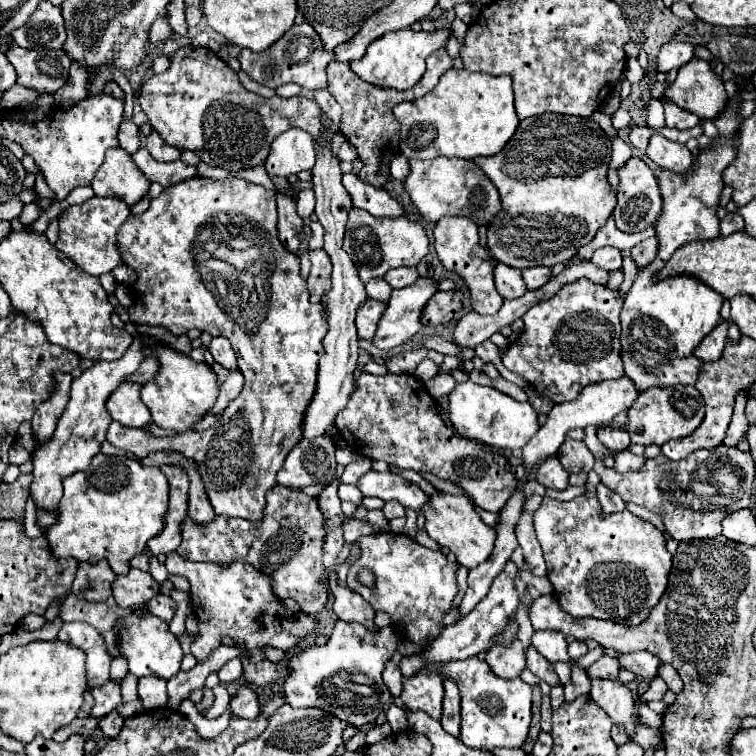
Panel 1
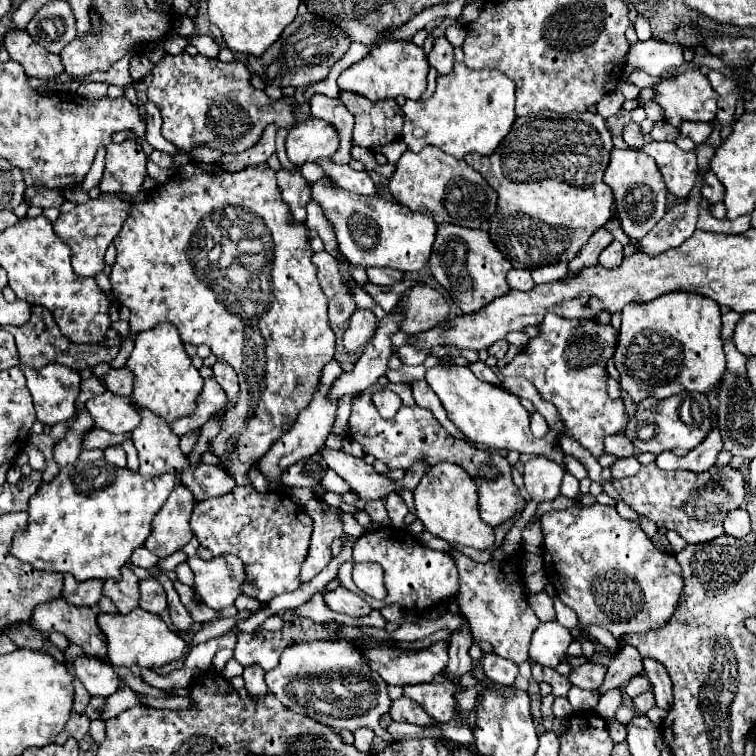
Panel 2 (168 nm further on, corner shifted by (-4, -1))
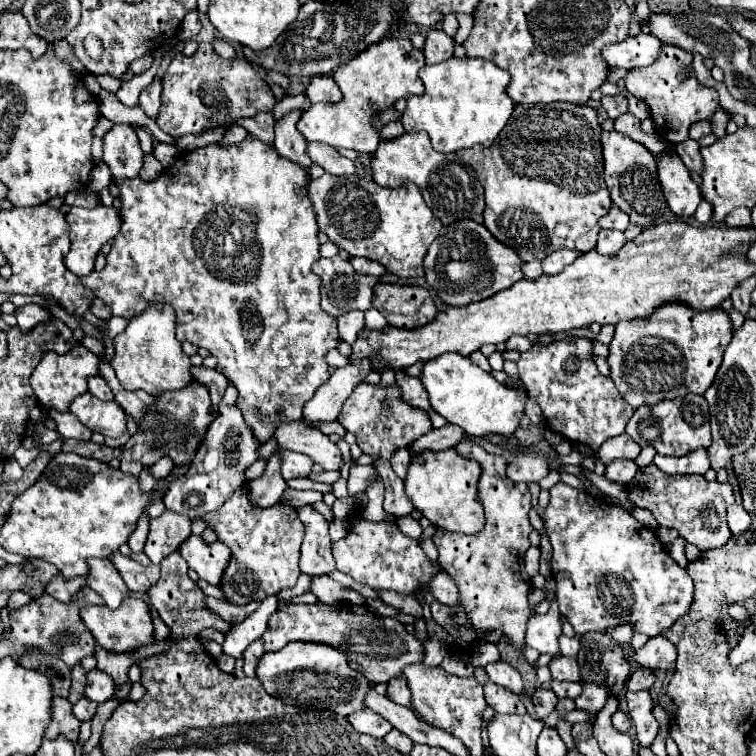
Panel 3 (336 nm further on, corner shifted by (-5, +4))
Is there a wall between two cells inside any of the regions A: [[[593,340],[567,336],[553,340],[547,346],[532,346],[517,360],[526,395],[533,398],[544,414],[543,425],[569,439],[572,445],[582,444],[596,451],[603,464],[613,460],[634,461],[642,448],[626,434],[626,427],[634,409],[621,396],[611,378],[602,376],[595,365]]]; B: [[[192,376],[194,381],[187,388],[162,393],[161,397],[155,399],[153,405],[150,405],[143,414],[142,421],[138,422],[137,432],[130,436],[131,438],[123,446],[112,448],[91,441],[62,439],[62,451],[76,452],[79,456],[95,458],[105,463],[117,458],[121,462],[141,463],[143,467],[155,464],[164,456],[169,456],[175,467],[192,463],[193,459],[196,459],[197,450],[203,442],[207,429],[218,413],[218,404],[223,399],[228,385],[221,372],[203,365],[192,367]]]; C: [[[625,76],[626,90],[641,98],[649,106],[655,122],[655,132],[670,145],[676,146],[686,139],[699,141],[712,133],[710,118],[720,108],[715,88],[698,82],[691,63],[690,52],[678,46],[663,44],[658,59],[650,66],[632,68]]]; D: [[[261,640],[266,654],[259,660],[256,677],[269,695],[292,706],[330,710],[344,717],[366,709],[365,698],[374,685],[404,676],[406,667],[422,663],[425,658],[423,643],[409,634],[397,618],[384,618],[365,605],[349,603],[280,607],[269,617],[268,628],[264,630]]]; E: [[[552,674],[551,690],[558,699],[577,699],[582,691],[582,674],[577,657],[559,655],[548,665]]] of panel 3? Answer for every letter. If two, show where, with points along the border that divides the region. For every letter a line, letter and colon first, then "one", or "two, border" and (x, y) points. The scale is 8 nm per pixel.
A: two, border (625, 433), (609, 437), (598, 448), (598, 451)
B: two, border (194, 381), (203, 383), (209, 388), (210, 406), (215, 414)
C: two, border (709, 121), (706, 119), (696, 121), (687, 131), (689, 137)
D: two, border (265, 652), (276, 651), (294, 640), (328, 643), (342, 651), (349, 665), (374, 684)
E: two, border (552, 679), (556, 678), (581, 683)

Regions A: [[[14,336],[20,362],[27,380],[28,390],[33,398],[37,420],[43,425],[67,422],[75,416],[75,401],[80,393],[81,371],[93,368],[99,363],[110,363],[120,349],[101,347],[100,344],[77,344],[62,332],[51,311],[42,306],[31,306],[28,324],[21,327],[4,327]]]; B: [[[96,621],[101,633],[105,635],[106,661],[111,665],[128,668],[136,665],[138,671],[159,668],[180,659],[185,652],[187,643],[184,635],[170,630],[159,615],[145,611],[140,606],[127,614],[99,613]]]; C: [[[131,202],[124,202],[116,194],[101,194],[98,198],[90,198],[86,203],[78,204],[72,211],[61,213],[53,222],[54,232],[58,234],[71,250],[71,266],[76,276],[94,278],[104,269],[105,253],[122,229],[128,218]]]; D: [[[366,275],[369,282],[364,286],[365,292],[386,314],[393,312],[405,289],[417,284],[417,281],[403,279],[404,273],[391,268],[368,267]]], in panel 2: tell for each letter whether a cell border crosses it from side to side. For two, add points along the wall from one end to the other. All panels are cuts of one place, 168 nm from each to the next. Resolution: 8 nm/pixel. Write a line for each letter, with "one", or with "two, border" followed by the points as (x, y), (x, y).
A: two, border (22, 366), (41, 367), (49, 362), (56, 361), (79, 371)
B: one
C: one
D: two, border (403, 280), (387, 285), (369, 282)

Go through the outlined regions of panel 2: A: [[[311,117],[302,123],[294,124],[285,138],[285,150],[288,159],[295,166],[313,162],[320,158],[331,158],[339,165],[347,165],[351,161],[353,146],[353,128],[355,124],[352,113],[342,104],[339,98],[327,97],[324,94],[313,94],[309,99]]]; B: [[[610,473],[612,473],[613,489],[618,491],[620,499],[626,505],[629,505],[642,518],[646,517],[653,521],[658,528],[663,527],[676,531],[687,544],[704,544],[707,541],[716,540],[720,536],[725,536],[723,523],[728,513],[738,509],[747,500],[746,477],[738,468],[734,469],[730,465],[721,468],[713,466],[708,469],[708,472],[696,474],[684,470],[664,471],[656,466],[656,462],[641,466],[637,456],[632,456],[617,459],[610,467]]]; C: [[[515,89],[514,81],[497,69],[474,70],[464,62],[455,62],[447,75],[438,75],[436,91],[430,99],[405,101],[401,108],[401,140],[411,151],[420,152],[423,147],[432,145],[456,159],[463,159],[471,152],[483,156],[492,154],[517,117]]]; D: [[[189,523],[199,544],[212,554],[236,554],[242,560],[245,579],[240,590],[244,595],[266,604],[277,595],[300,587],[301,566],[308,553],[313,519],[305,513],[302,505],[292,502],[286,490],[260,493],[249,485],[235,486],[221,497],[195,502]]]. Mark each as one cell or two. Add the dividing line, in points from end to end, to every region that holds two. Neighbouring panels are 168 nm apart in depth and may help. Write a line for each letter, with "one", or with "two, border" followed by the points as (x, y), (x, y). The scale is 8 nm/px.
A: two, border (311, 116), (326, 120), (337, 130), (339, 137), (338, 148), (331, 157)
B: two, border (641, 466), (632, 476), (612, 480)
C: one
D: one

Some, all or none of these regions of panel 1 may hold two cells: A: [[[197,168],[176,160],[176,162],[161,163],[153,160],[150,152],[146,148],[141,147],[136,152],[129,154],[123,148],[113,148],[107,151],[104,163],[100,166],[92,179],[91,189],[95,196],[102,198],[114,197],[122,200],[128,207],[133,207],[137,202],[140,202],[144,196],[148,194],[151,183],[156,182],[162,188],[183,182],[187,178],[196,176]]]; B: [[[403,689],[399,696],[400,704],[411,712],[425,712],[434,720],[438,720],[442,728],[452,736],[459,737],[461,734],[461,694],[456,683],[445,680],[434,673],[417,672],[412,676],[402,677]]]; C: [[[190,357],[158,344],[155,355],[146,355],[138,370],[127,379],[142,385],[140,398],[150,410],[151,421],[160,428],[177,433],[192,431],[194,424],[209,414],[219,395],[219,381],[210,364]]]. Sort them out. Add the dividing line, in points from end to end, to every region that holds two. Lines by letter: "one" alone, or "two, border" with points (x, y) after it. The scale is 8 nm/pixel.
A: two, border (131, 154), (130, 157), (133, 163), (151, 182)
B: two, border (443, 681), (444, 693), (439, 720)
C: two, border (155, 355), (158, 360), (158, 371), (154, 377), (142, 385)

